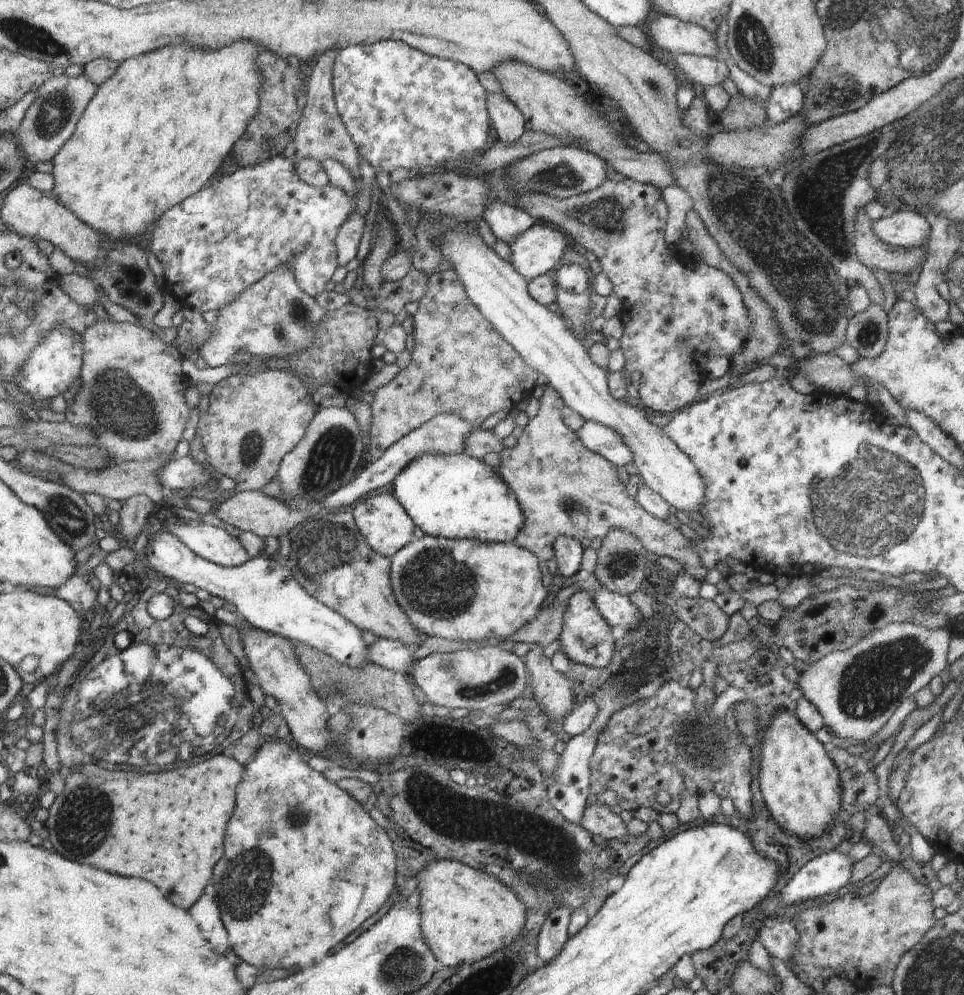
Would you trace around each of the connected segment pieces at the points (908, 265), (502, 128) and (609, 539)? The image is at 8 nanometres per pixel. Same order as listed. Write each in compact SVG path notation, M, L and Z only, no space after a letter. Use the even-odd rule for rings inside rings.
M860 208L856 212L854 224L854 249L861 264L872 270L884 270L888 274L910 274L912 270L924 264L926 248L894 248L876 238L872 230L872 221Z
M486 92L486 110L491 128L496 130L497 141L514 145L516 140L528 129L524 126L524 116L520 110L504 95Z
M612 528L606 538L602 540L602 546L597 550L597 564L594 575L608 592L629 597L638 590L645 590L651 579L649 562L646 560L647 551L640 544L636 536L624 530Z

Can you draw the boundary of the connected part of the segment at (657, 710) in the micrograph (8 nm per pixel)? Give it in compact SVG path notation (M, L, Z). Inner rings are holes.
M678 680L664 682L658 693L650 698L638 700L636 704L629 704L618 710L604 724L602 732L598 734L598 741L592 758L593 798L605 790L612 790L621 810L636 811L640 807L650 807L661 815L677 813L680 807L680 798L686 788L688 794L701 795L704 790L716 792L720 799L733 800L738 814L744 820L752 818L752 754L753 750L742 744L739 732L728 732L724 724L714 722L714 716L702 716L696 712L696 692L690 686L682 686ZM658 792L666 792L670 796L668 804L658 804Z

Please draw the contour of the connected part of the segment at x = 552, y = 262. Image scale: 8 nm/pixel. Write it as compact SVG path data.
M537 221L520 232L510 249L510 264L527 281L553 272L562 264L568 237L546 222Z

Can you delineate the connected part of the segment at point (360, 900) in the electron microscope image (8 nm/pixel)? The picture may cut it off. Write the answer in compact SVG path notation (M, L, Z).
M271 738L262 741L262 745L256 750L252 760L244 766L244 774L236 788L235 796L234 813L226 826L226 834L224 834L224 856L222 856L222 860L216 862L214 876L212 876L212 882L216 888L216 902L220 908L222 922L228 930L230 947L244 962L260 966L260 968L272 970L272 968L300 966L300 971L304 970L308 966L312 966L314 962L324 960L330 954L330 950L336 948L352 930L360 928L368 920L368 916L374 916L394 892L396 862L393 842L387 836L386 831L370 818L368 807L364 807L354 800L346 790L342 790L336 782L327 779L320 771L310 768L302 760L302 756L289 739Z

